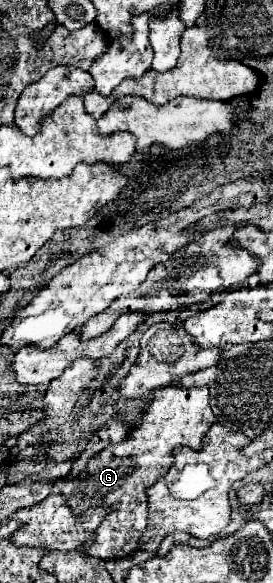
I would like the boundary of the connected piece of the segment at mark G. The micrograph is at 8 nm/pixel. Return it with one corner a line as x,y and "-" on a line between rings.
157,388
153,390
153,402
147,408
141,428
137,428
137,432
133,432
127,442
101,450
75,478
55,482
55,490
69,498
77,512
85,512
85,508
91,506
113,508
113,512
105,516
103,524
99,524
95,542
87,548
89,556
117,560
139,550
139,538
147,526
147,514
137,514
137,507
148,509
147,488
157,482
157,476
163,476
171,468
175,462
175,448
201,448
201,440
213,422
215,414
209,406
209,388

